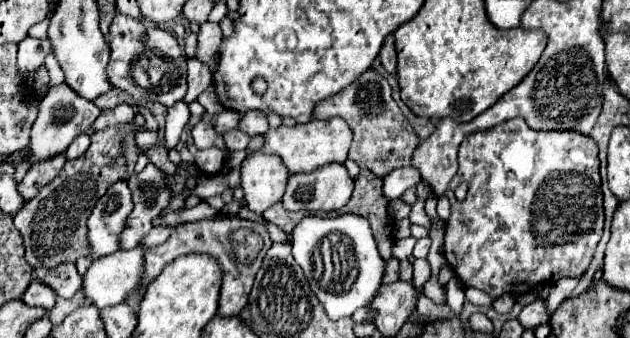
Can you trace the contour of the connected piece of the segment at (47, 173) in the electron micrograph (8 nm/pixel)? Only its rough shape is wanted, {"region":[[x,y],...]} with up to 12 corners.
{"region":[[66,155],[30,167],[20,183],[26,201],[60,173]]}

